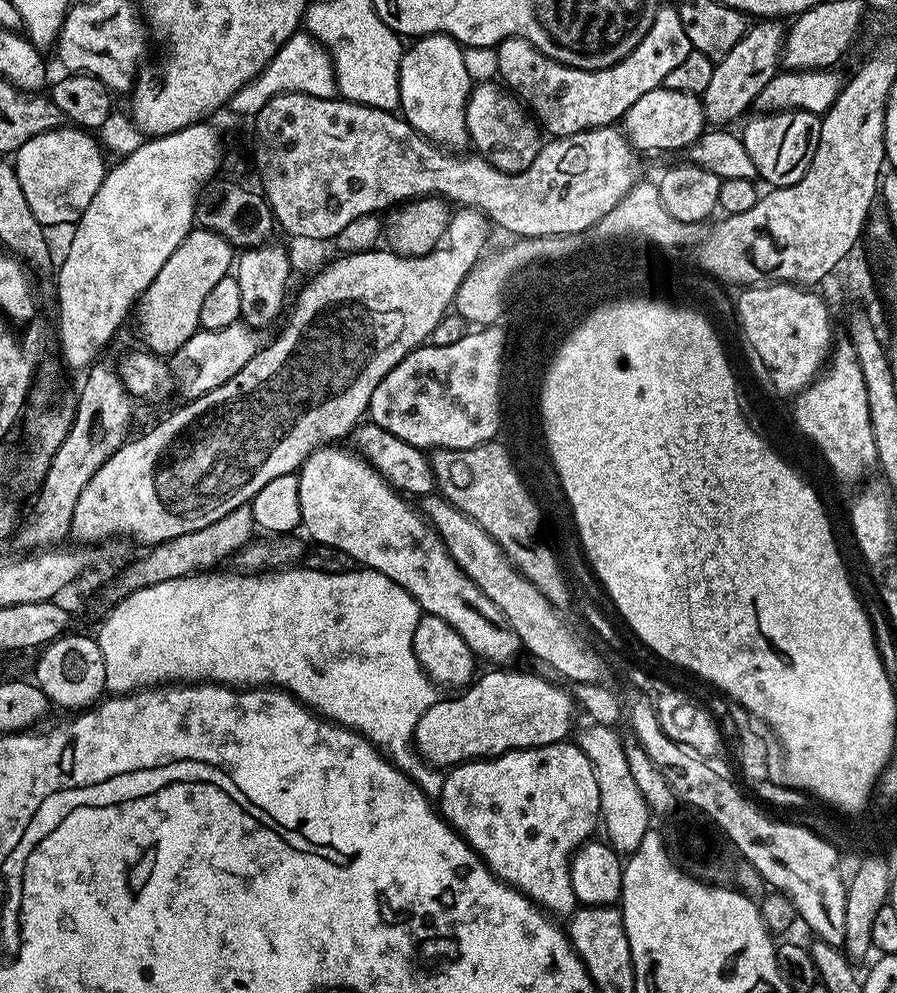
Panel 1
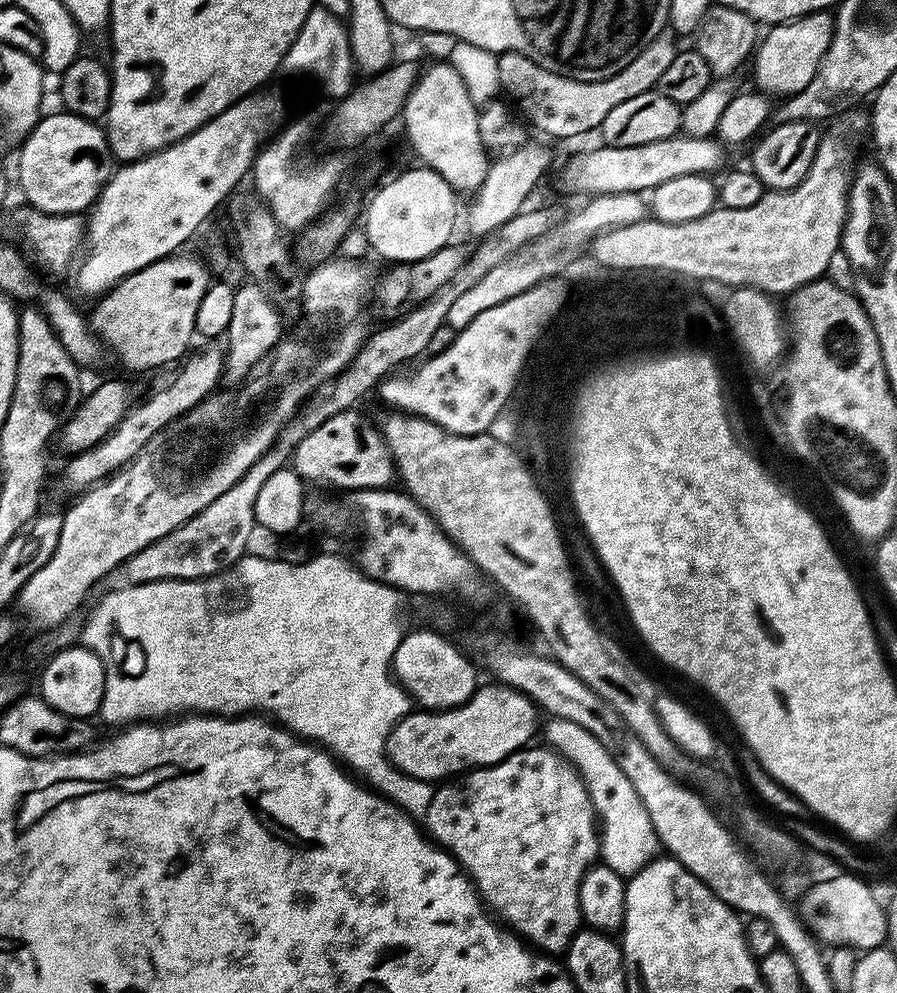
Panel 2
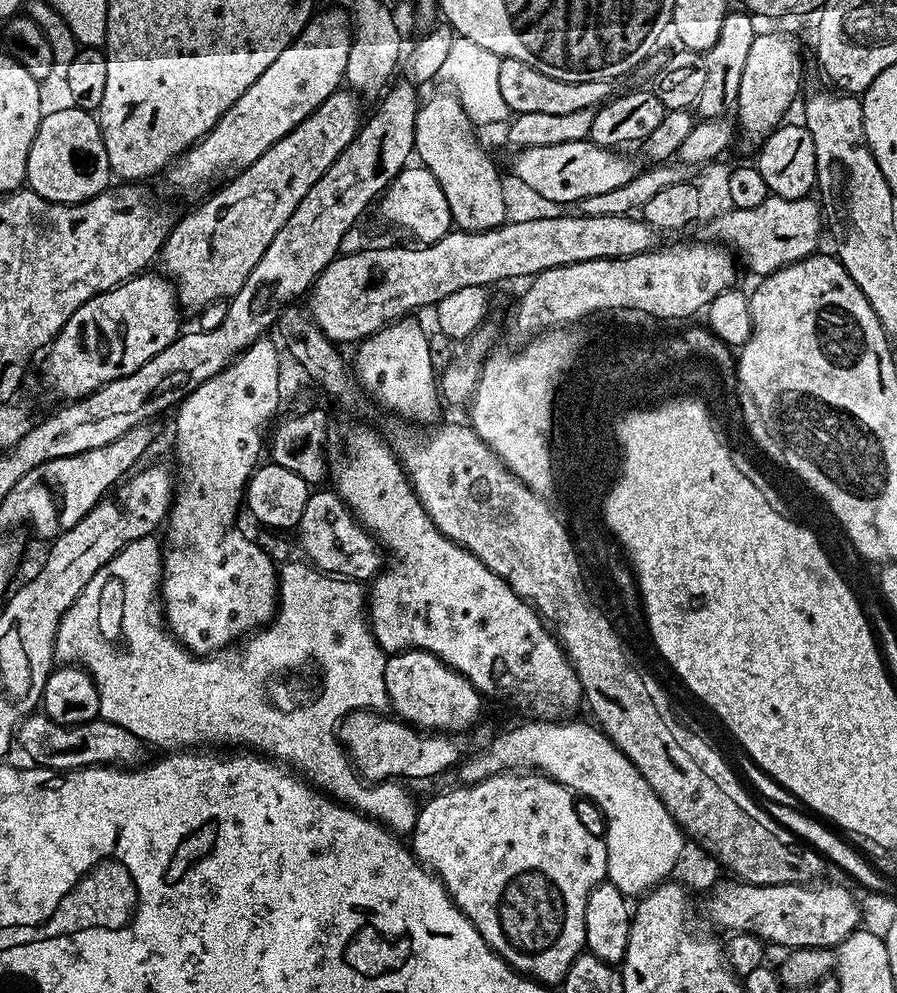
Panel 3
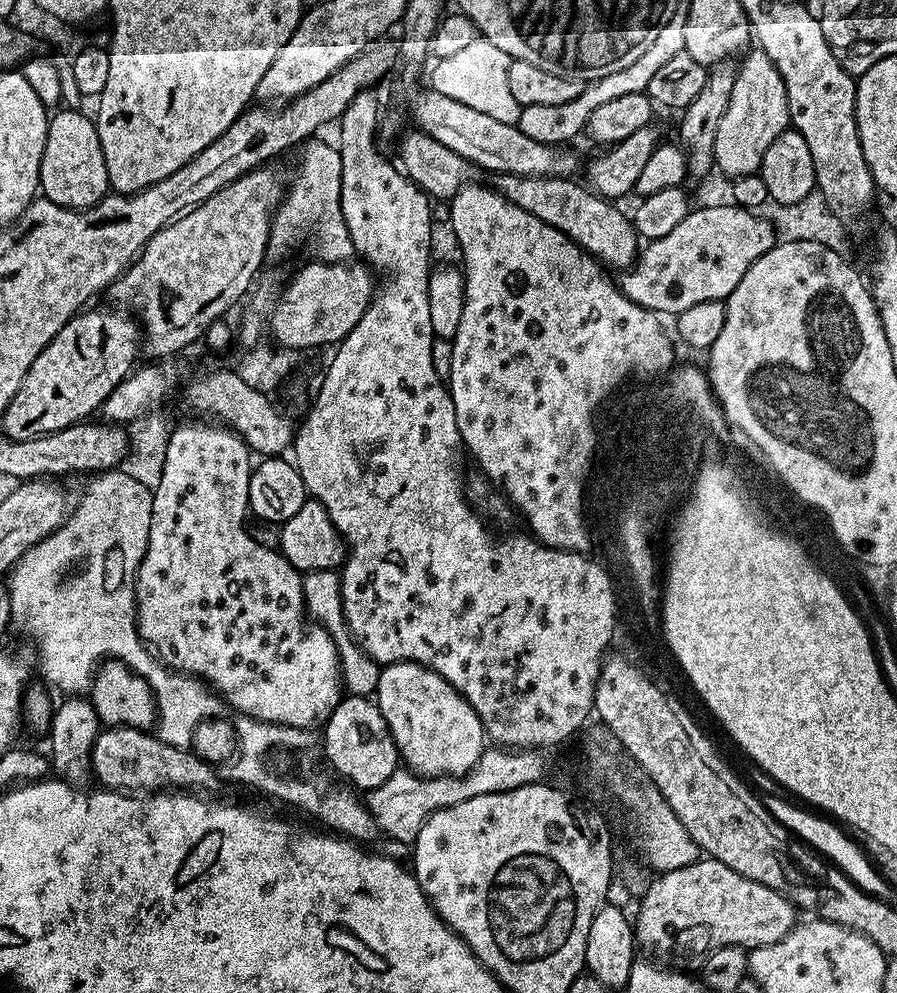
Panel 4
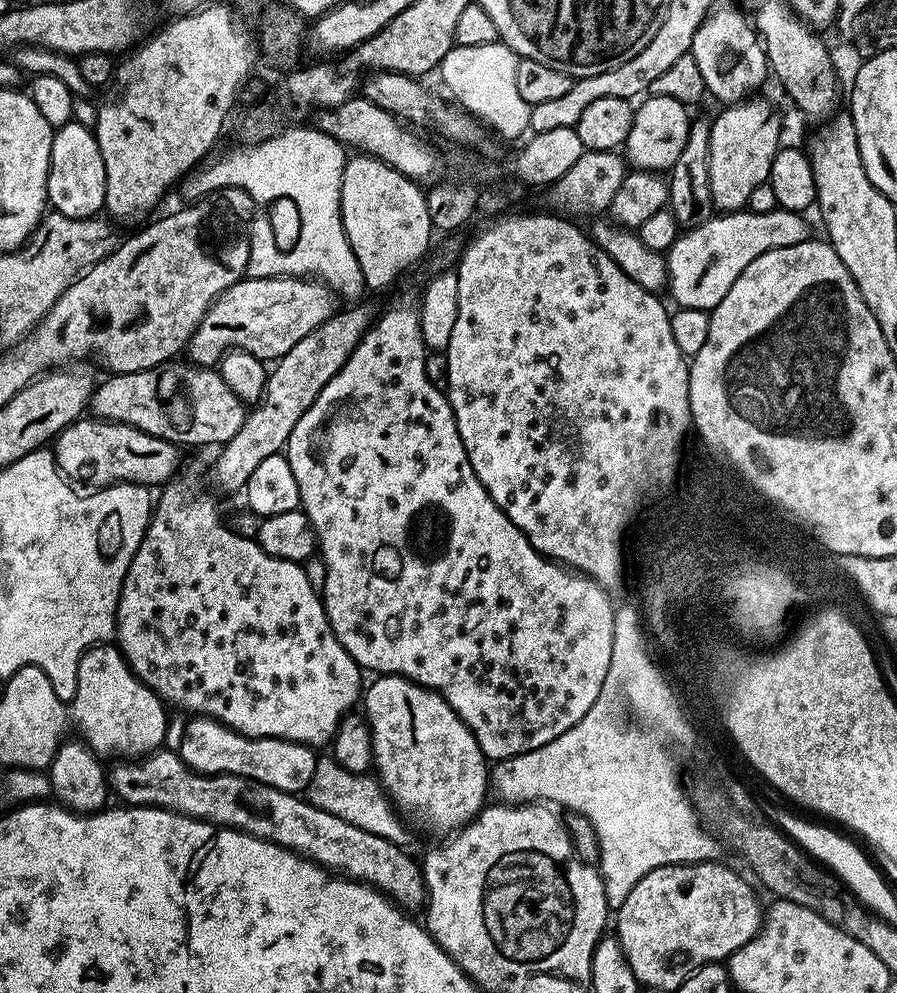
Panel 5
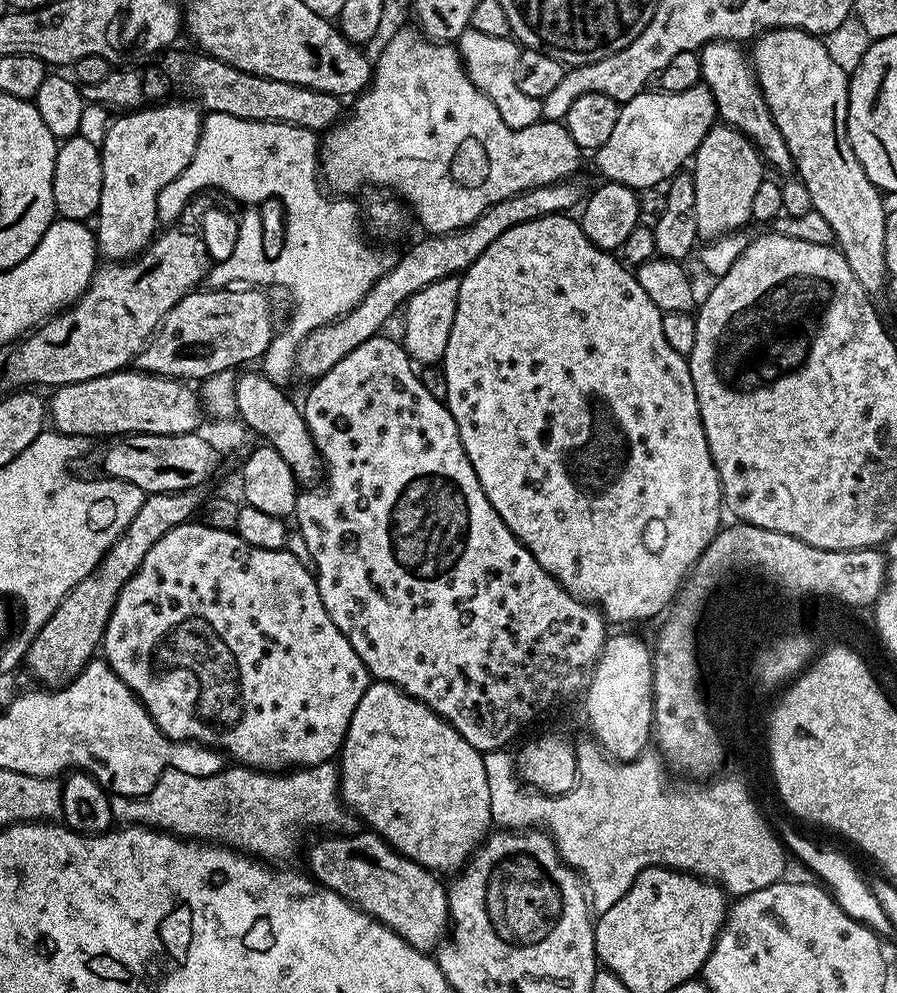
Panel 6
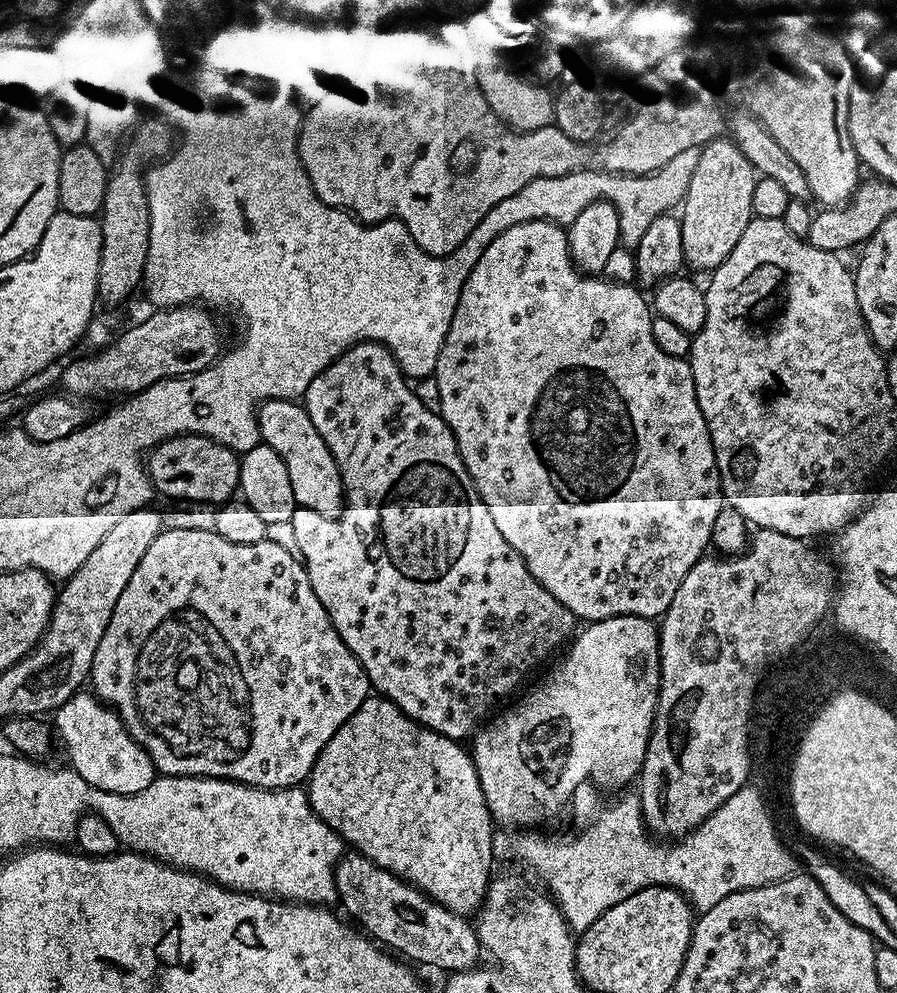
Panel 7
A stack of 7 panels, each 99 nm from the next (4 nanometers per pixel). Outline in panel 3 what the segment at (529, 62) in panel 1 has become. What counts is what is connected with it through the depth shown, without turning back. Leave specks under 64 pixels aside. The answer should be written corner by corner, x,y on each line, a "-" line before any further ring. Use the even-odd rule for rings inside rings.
509,56
503,57
498,66
498,87
501,88
502,98
512,114
570,114
574,110
599,105
607,101
614,92
609,81
562,82
558,78
550,78
550,74
542,74
542,70
534,66
526,66
526,62
518,62
518,58

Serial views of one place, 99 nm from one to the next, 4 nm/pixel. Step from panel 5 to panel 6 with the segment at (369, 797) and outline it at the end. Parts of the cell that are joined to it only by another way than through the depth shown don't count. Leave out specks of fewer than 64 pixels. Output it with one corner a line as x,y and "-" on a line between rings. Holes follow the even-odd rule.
335,763
313,764
300,766
287,774
269,774
264,770
253,770
247,766
228,766
223,772
213,776
195,776
194,774
182,774
177,768
169,768
158,778
158,782
145,796
118,796
111,797
112,814
117,821
128,826
147,826
162,832
170,832
173,836
191,838
201,842
219,842
235,851
243,852
261,862
284,862
287,856
296,852
296,839
300,836
300,828
321,828
324,834
351,834
357,831
358,820
346,807
340,794
340,773

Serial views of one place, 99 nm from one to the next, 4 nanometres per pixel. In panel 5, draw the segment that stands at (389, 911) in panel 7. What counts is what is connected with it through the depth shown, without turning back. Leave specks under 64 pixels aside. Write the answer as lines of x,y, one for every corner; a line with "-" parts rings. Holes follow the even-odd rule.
157,750
139,758
124,758
110,768
110,788
121,796
128,806
147,806
149,808
165,808
167,812
181,812
183,816
192,816
196,820
206,820
210,824
218,824
225,828
236,828
240,832
248,832
263,840
269,840
288,848
333,874
339,874
350,880
359,880
384,893
389,900
405,910
423,909
426,904
424,891
424,869
408,852
403,852
395,840
387,840
378,834
370,834
370,830
362,830
342,818
338,814
330,814
318,806
314,806
303,795
274,790
274,786
266,786
266,782
258,782
254,778
246,778
238,774
214,774
207,776
196,772
186,762
182,762
179,751

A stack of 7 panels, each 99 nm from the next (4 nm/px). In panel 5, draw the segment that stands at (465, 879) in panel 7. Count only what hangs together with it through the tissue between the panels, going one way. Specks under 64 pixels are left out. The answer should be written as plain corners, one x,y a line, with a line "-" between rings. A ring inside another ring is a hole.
380,674
373,680
376,681
369,688
367,685
363,693
362,708
364,704
368,711
366,723
370,733
374,772
393,805
405,817
408,815
410,819
417,820
428,832
448,834
472,823
486,806
488,792
490,796
490,764
484,759
472,731
432,689
423,688
420,684
407,680
405,676

